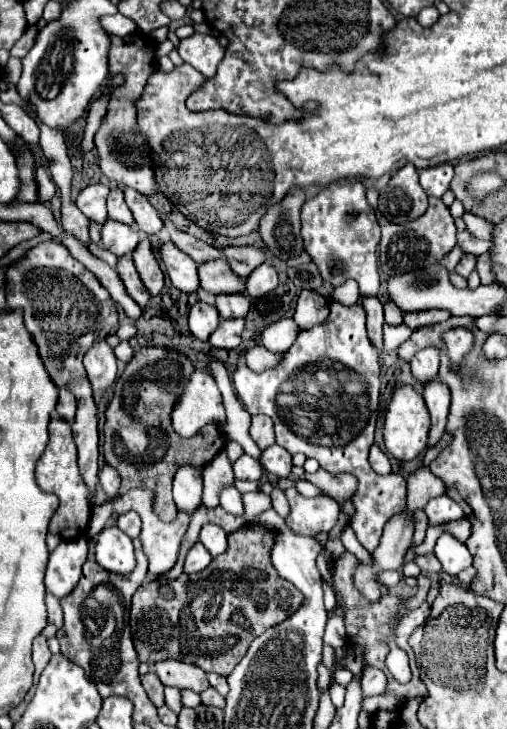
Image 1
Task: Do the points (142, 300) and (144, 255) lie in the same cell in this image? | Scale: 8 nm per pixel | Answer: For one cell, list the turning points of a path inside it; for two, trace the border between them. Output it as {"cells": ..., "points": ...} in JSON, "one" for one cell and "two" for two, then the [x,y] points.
{"cells":"two","points":[[131,255],[134,265],[151,296]]}

